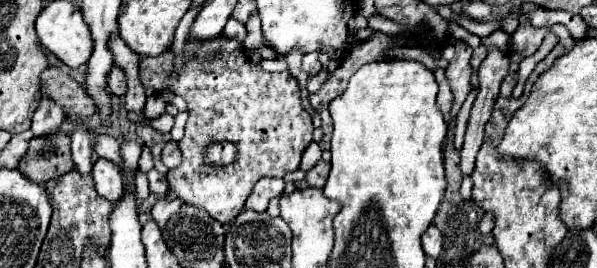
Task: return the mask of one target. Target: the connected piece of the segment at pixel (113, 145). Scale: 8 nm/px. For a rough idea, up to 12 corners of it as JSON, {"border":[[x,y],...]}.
{"border":[[98,135],[94,151],[98,157],[110,155],[120,165],[118,141],[110,135]]}

